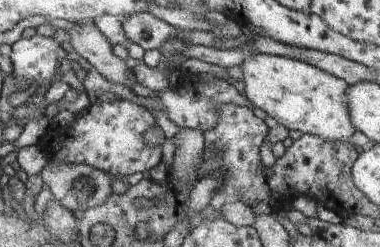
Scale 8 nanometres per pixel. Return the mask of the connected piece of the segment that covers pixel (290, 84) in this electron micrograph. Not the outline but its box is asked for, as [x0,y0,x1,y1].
[240,53,357,141]

